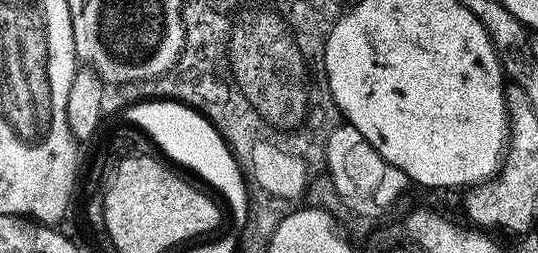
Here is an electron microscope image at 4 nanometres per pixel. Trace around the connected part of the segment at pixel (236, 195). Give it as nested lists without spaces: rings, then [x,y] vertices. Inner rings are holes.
[[[149,98],[147,102],[141,102],[129,107],[125,112],[125,118],[127,120],[125,122],[128,125],[141,130],[158,149],[160,147],[168,155],[165,156],[172,163],[177,162],[193,170],[208,183],[205,183],[208,187],[213,186],[229,204],[235,229],[241,230],[244,227],[249,214],[249,196],[242,167],[231,149],[229,149],[227,142],[202,113],[178,100]]]

